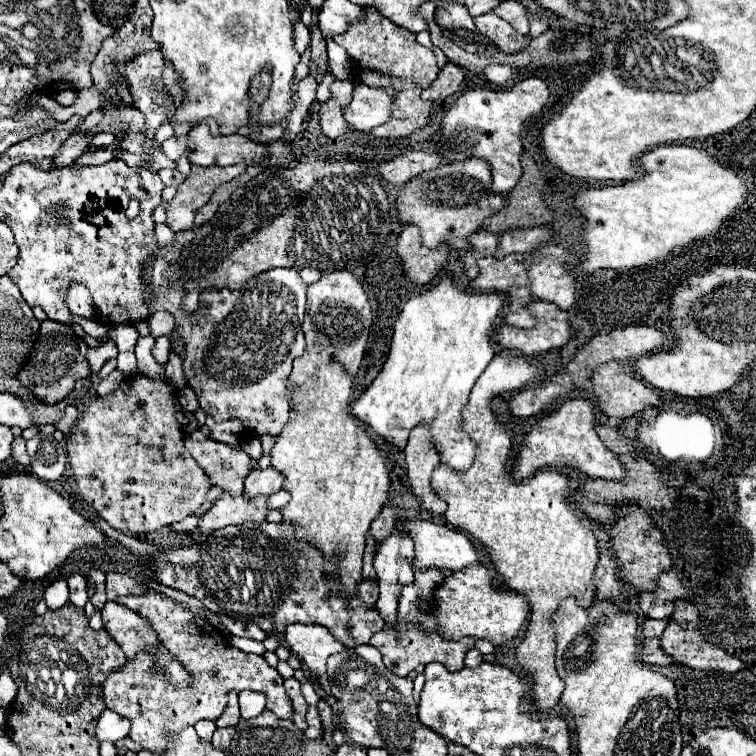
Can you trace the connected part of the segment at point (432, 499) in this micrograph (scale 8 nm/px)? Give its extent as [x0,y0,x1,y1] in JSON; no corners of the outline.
[404,424,446,514]

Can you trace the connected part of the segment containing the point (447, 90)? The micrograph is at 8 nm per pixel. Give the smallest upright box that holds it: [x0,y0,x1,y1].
[422,62,464,102]

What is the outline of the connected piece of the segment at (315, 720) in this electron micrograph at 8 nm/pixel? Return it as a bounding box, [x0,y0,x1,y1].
[304,706,322,738]

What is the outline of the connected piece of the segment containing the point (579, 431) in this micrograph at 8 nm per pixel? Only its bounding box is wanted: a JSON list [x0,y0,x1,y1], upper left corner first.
[514,398,626,482]

